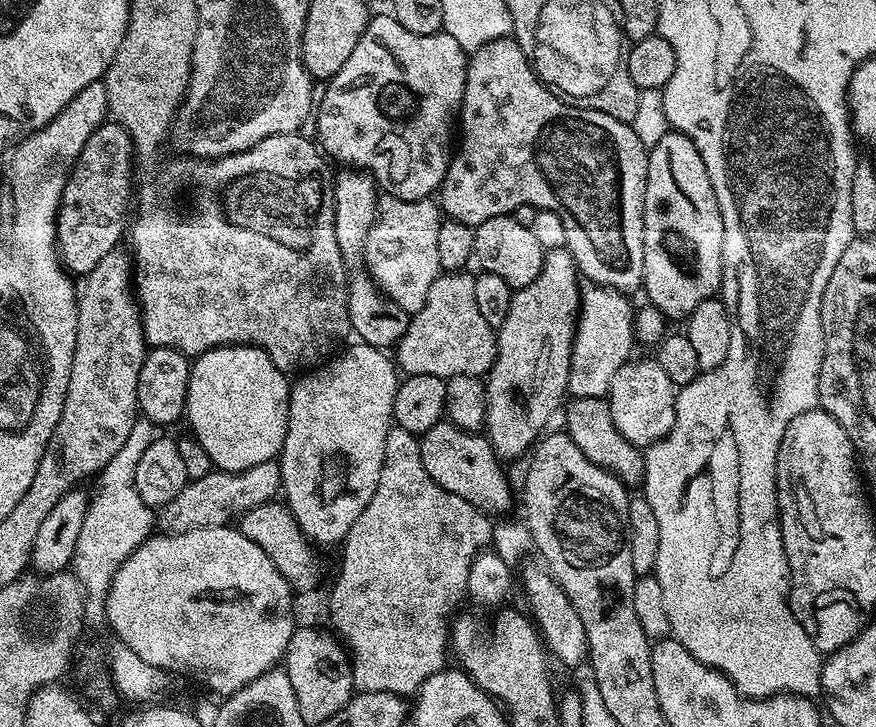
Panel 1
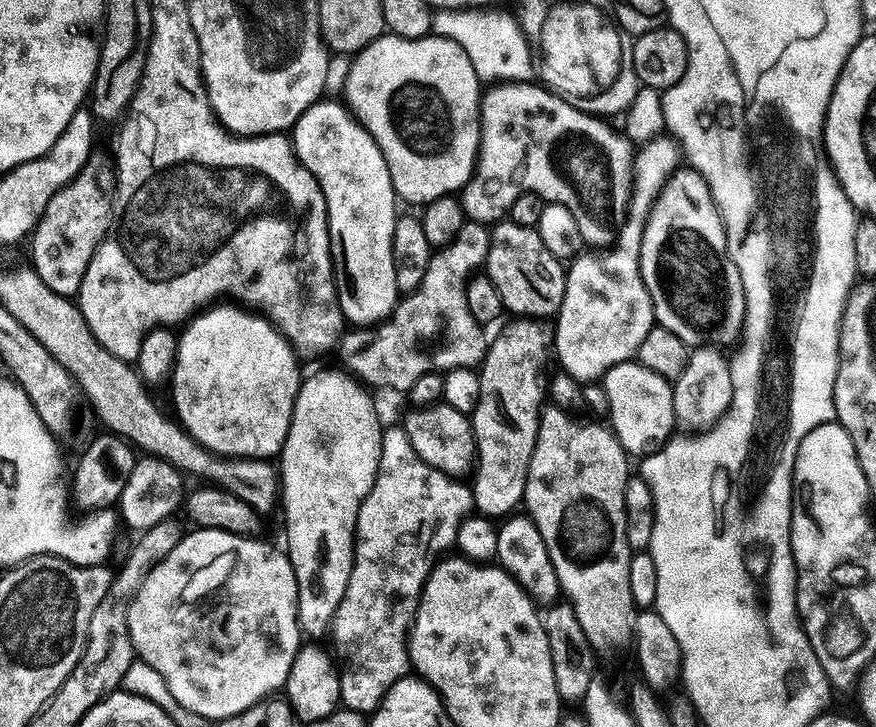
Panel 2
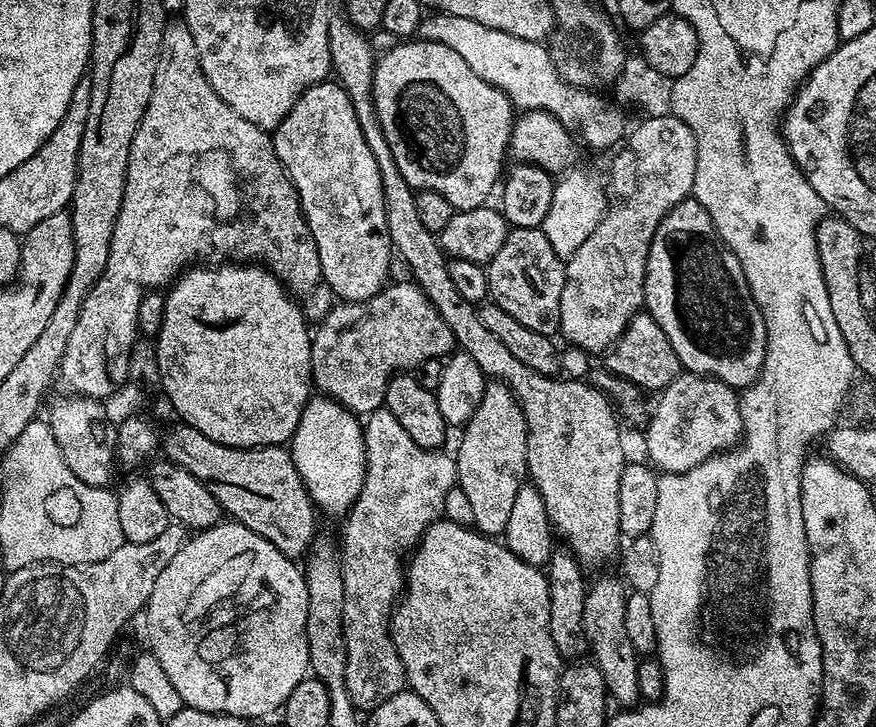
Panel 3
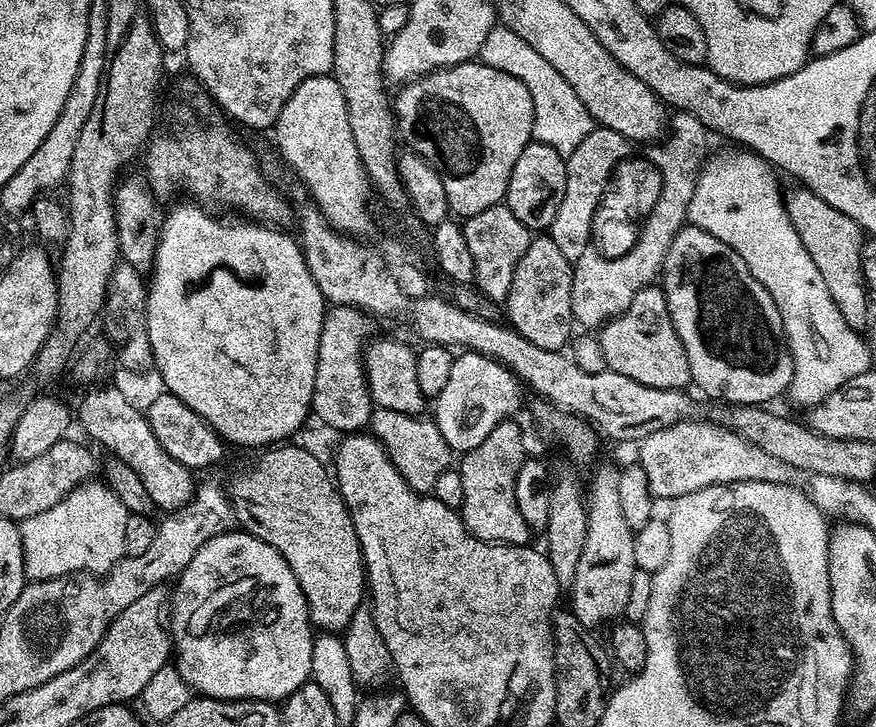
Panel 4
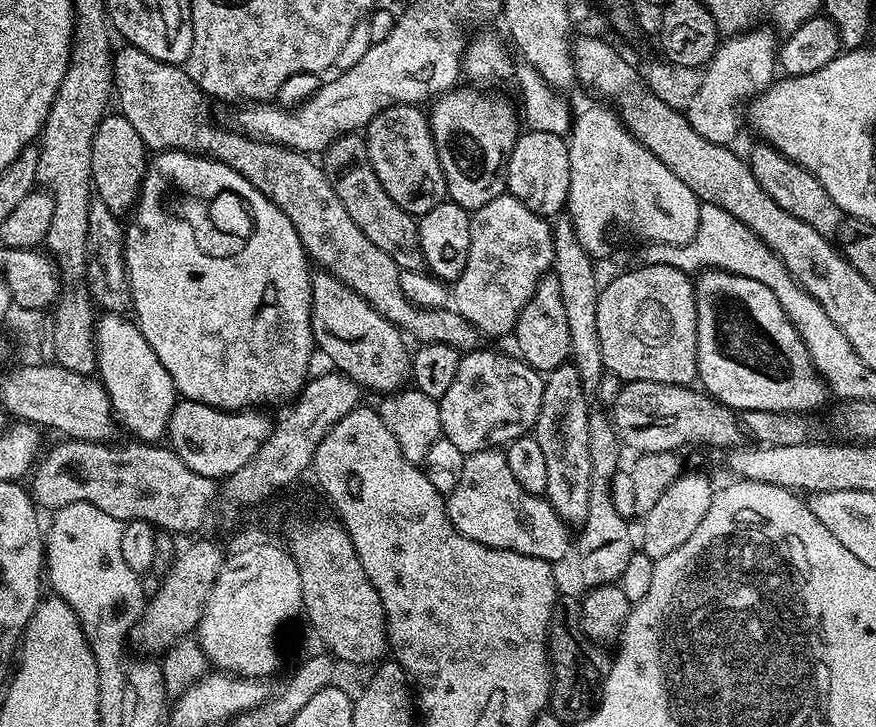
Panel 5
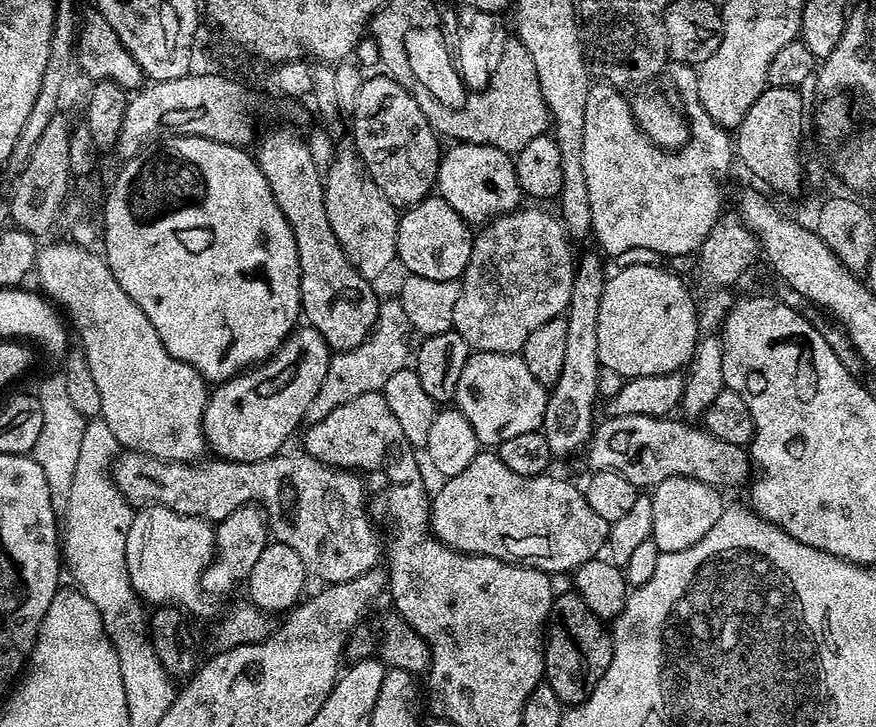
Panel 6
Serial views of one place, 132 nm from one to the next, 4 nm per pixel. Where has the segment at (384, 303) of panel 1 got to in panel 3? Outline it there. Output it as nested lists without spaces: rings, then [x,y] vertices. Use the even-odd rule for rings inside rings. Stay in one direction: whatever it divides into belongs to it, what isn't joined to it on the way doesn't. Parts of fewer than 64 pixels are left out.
[[[321,82],[315,84],[312,88],[308,88],[300,95],[300,101],[292,107],[287,118],[274,129],[272,144],[276,148],[280,163],[287,168],[288,176],[291,177],[292,183],[296,185],[297,192],[300,193],[300,204],[304,207],[304,216],[308,219],[308,228],[312,231],[312,237],[316,239],[316,249],[322,262],[324,280],[328,283],[333,297],[339,298],[341,301],[365,301],[374,295],[378,295],[389,283],[388,267],[392,264],[392,256],[394,260],[392,240],[388,237],[388,211],[384,205],[384,187],[382,186],[378,162],[362,134],[362,126],[358,124],[358,118],[354,114],[354,106],[339,83]]]

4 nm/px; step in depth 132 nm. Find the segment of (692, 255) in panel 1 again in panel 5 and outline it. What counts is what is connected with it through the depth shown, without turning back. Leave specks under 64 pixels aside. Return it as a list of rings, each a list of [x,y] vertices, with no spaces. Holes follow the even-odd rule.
[[[727,270],[704,271],[694,280],[698,318],[696,374],[703,391],[733,410],[778,410],[812,414],[815,408],[822,407],[824,399],[830,396],[829,389],[810,358],[810,350],[806,350],[806,342],[802,342],[786,310],[782,310],[782,302],[774,298],[774,290],[770,290],[770,286],[762,286],[762,282],[754,282],[754,278],[742,278]]]

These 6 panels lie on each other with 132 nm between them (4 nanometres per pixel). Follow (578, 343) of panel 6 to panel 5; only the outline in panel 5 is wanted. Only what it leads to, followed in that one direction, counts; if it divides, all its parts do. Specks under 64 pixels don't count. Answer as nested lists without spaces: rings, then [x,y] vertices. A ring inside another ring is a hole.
[[[571,362],[547,373],[542,390],[542,406],[534,435],[542,455],[546,457],[546,490],[548,505],[569,526],[583,526],[586,510],[590,510],[590,400],[582,386],[582,378]]]

